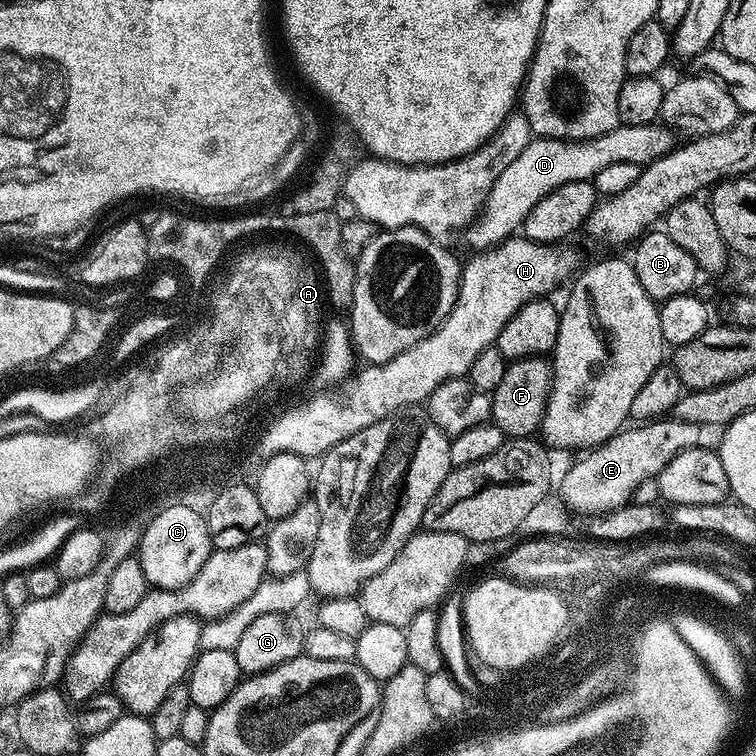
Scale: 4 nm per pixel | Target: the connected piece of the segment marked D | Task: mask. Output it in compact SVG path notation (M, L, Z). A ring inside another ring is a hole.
M657 122L646 126L621 124L619 128L589 140L535 137L526 150L522 150L522 154L518 154L502 174L498 174L498 182L494 182L478 219L467 229L469 246L472 250L495 248L504 240L515 237L524 227L526 214L530 214L546 194L558 190L558 186L566 186L566 182L595 181L598 170L613 162L634 162L641 166L653 164L672 151L672 136L673 129Z

